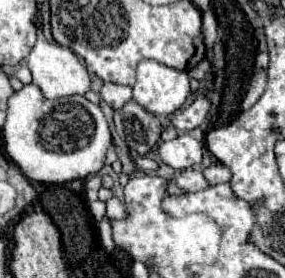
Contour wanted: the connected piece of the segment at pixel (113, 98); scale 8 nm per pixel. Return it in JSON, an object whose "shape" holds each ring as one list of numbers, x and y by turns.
{"shape":[[103,83,99,95,107,105,111,105,113,109,119,109,131,99,131,87,123,87,117,83]]}

